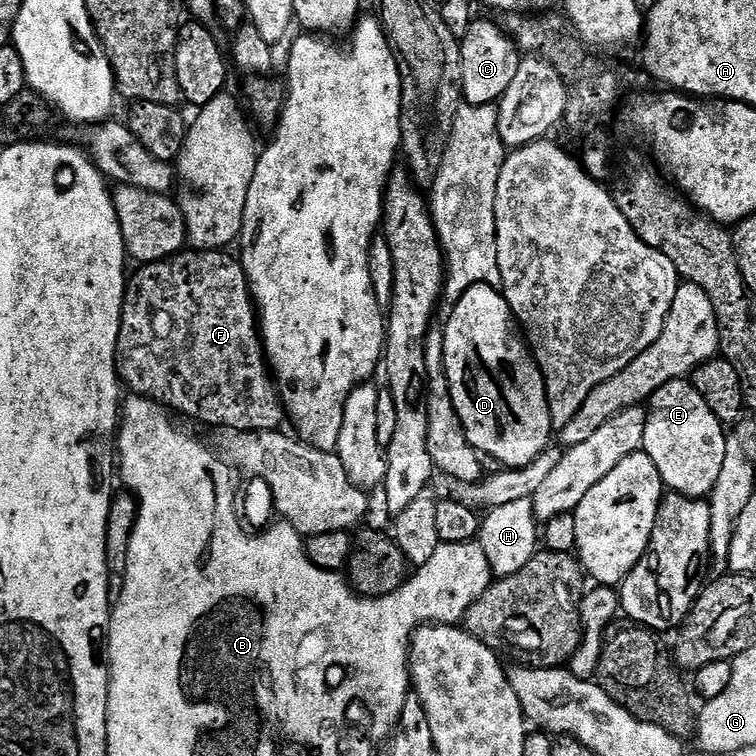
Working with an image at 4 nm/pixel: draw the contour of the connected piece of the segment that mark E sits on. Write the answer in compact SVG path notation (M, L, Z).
M691 379L671 380L647 401L646 411L648 417L642 450L650 458L650 462L658 466L658 474L665 489L677 496L707 497L714 490L714 482L718 482L718 473L722 470L722 462L726 460L728 436L725 425L720 423L713 410L706 404L706 398L695 389Z

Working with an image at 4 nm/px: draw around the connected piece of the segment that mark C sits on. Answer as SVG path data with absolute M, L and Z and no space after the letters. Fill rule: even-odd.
M476 18L460 41L460 91L467 103L496 104L506 94L506 90L510 90L514 74L518 74L522 52L515 39L505 29L504 32Z

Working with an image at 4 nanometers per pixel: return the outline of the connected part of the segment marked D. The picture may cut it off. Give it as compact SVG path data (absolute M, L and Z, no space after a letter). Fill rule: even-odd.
M477 286L466 290L464 297L455 304L454 310L449 312L452 313L448 316L448 324L446 323L444 361L448 367L450 394L472 447L485 457L496 456L500 463L497 465L500 466L523 466L534 462L534 458L545 450L548 441L544 440L551 436L553 439L554 429L550 410L546 407L544 377L538 374L536 361L530 358L527 343L522 342L521 333L514 327L514 317L506 310L503 295L498 294L497 289Z

